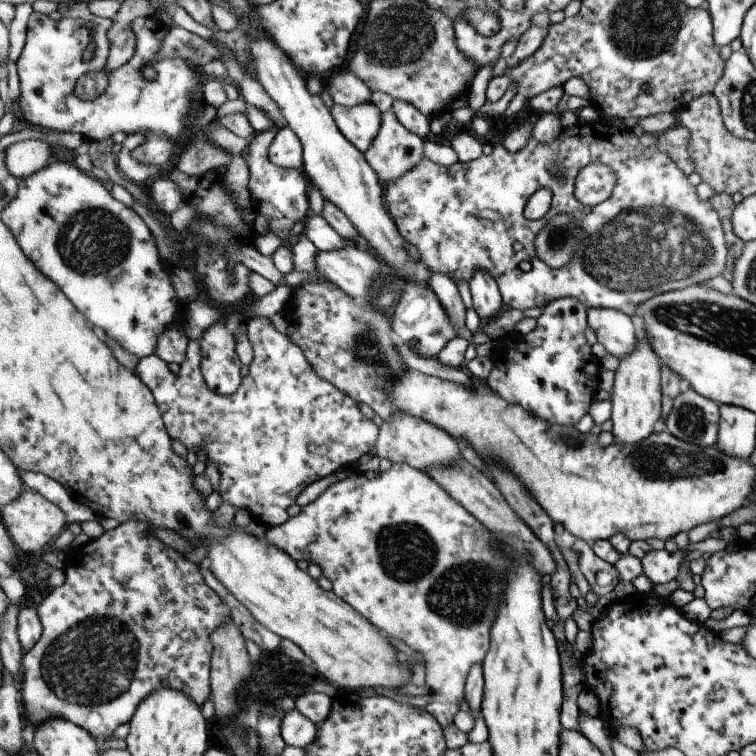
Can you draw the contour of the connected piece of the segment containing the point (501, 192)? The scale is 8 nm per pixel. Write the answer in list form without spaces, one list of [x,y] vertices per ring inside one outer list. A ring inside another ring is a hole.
[[[579,120],[579,122],[571,128],[563,129],[563,132],[550,145],[539,143],[538,140],[531,136],[527,144],[517,153],[509,153],[502,145],[493,146],[493,153],[483,155],[481,158],[471,162],[459,161],[453,166],[443,166],[433,162],[430,158],[423,159],[415,168],[412,168],[409,173],[405,173],[401,178],[389,181],[385,185],[385,199],[387,200],[388,209],[395,216],[396,223],[400,231],[409,243],[416,246],[418,252],[424,259],[425,264],[433,273],[441,273],[450,276],[455,282],[466,280],[471,284],[479,270],[487,271],[498,282],[502,297],[505,304],[512,308],[526,311],[539,307],[546,307],[554,300],[566,297],[577,297],[589,309],[592,308],[610,308],[623,311],[629,315],[633,308],[637,308],[642,302],[645,302],[649,297],[659,293],[673,292],[683,287],[691,285],[699,285],[708,278],[721,275],[726,261],[726,242],[722,231],[720,220],[717,213],[713,210],[707,201],[701,202],[695,194],[695,189],[687,182],[687,177],[675,166],[672,160],[666,153],[662,153],[659,146],[656,144],[656,134],[643,133],[641,136],[635,136],[630,129],[617,129],[609,122],[604,121],[587,122]],[[594,162],[602,162],[609,165],[615,173],[615,184],[610,192],[610,197],[601,204],[589,206],[583,204],[576,196],[576,180],[579,171],[585,168],[588,164]],[[558,165],[560,167],[560,175],[555,176],[552,173],[552,167]],[[547,187],[553,191],[551,208],[548,213],[540,219],[531,220],[525,216],[525,211],[528,206],[529,199],[540,188]],[[561,213],[572,214],[576,216],[576,221],[584,228],[587,236],[591,236],[590,241],[583,250],[576,251],[576,255],[572,261],[563,268],[554,269],[549,266],[537,253],[535,242],[537,236],[547,223]]]

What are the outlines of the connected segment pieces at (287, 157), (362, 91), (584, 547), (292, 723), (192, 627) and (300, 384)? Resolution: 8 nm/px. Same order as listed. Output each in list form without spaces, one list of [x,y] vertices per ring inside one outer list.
[[[285,126],[279,129],[270,148],[270,159],[280,167],[303,169],[303,145],[291,127]]]
[[[345,69],[334,72],[323,88],[328,88],[335,103],[348,107],[370,101],[372,91],[360,76]]]
[[[578,539],[571,548],[579,554],[579,568],[592,591],[598,597],[609,595],[620,579],[616,568],[597,556],[593,547],[583,539]]]
[[[299,709],[290,710],[284,716],[282,737],[287,745],[307,748],[317,738],[317,725],[309,720]]]
[[[130,520],[128,523],[121,523],[117,529],[113,529],[111,531],[107,531],[102,534],[100,537],[96,539],[90,539],[89,542],[84,545],[79,545],[75,547],[73,550],[70,550],[68,554],[65,555],[63,571],[66,579],[64,583],[58,587],[55,587],[52,592],[38,605],[38,612],[40,614],[40,619],[44,624],[44,634],[39,639],[39,642],[30,650],[25,651],[23,657],[23,682],[21,682],[21,694],[22,694],[22,702],[23,702],[23,712],[25,716],[25,724],[29,724],[32,726],[33,730],[39,727],[43,723],[47,723],[51,719],[65,719],[71,721],[72,723],[77,724],[81,728],[90,732],[95,738],[95,740],[103,741],[113,739],[116,736],[116,730],[121,726],[121,724],[129,723],[132,718],[136,715],[137,709],[140,707],[140,704],[144,702],[145,699],[149,699],[154,693],[159,691],[160,689],[175,689],[179,692],[185,693],[191,700],[194,700],[198,705],[203,706],[207,700],[212,700],[212,654],[214,653],[214,642],[212,640],[212,635],[220,628],[226,625],[227,623],[234,622],[234,618],[232,616],[231,607],[222,599],[220,594],[217,594],[213,588],[211,588],[205,580],[203,576],[201,566],[195,562],[191,562],[189,558],[183,553],[178,552],[177,550],[171,548],[171,546],[167,546],[167,544],[163,544],[157,536],[153,535],[153,532],[149,529],[151,523],[147,521],[140,520]]]
[[[259,315],[254,319],[247,322],[248,335],[251,344],[254,348],[254,361],[249,366],[249,372],[244,377],[241,386],[230,395],[222,395],[208,387],[207,381],[204,379],[202,371],[202,348],[199,340],[190,341],[187,348],[186,359],[181,364],[181,369],[177,374],[169,371],[169,366],[165,360],[161,360],[159,356],[151,355],[143,357],[136,368],[137,374],[141,377],[153,394],[156,396],[157,404],[160,405],[162,416],[164,417],[164,423],[168,429],[169,436],[173,440],[181,442],[187,450],[192,450],[196,455],[202,458],[208,458],[215,464],[220,473],[220,495],[223,497],[225,503],[232,504],[237,508],[243,508],[249,511],[254,517],[255,521],[263,524],[267,529],[273,527],[280,527],[288,522],[289,506],[297,504],[300,494],[307,488],[311,487],[313,483],[318,480],[324,479],[333,473],[336,473],[340,469],[353,468],[357,464],[358,460],[363,458],[363,454],[369,454],[371,450],[376,448],[377,441],[380,438],[380,428],[369,418],[365,418],[365,414],[361,412],[359,408],[358,400],[352,397],[349,393],[343,392],[337,385],[334,385],[331,381],[325,380],[317,371],[313,368],[312,362],[305,356],[304,350],[288,335],[282,333],[274,324],[272,318]]]

